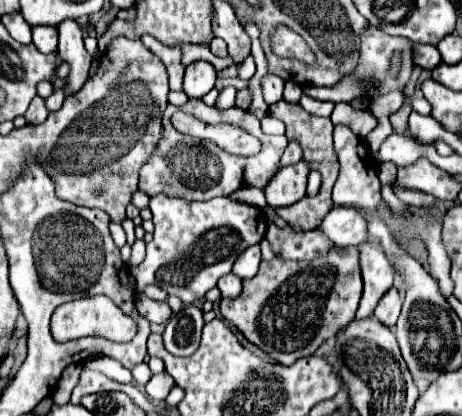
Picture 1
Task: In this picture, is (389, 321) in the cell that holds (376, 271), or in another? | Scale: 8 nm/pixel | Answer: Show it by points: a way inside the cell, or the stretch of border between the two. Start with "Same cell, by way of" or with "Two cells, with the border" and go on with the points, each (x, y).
Two cells, with the border (373, 316), (380, 299), (396, 285)

